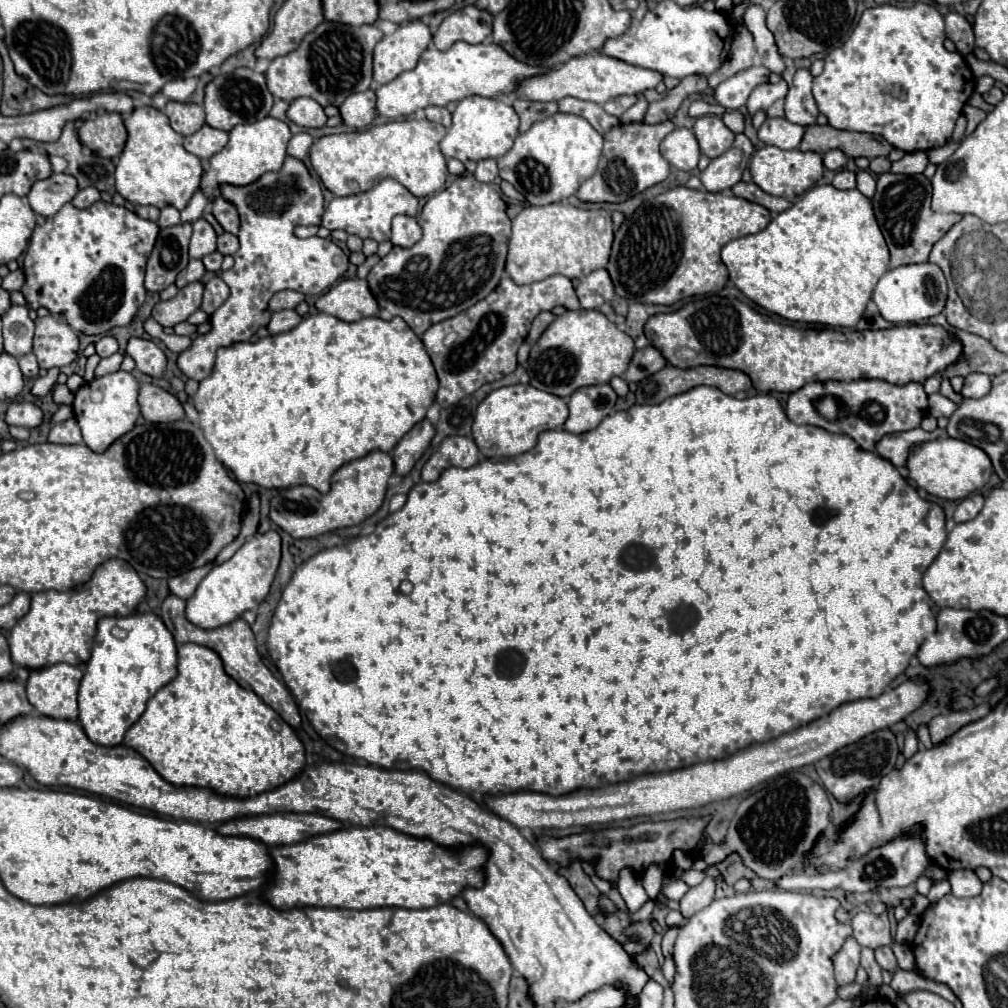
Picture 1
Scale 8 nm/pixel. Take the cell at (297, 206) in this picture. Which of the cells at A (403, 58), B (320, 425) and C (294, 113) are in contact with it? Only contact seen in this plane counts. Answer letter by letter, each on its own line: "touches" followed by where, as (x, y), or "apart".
A: apart
B: touches (216, 356)
C: apart

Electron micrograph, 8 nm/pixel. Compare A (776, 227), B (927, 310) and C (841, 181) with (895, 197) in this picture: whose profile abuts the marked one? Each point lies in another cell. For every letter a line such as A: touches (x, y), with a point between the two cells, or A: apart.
A: touches (881, 232)
B: touches (909, 264)
C: apart

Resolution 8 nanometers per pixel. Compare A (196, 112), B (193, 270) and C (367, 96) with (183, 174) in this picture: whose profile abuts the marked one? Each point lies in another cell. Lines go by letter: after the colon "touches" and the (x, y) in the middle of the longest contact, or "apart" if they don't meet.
A: touches (171, 126)
B: apart
C: apart

